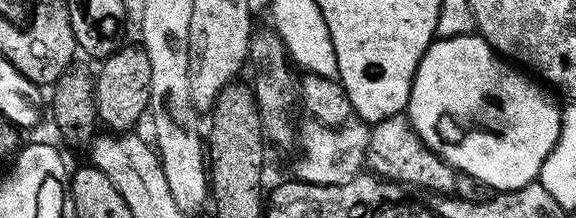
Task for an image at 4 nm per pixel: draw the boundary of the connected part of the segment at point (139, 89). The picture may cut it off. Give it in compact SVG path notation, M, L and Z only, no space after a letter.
M135 44L120 46L100 62L99 71L94 76L94 99L97 118L114 134L121 135L130 129L147 113L150 103L151 63L144 46Z

